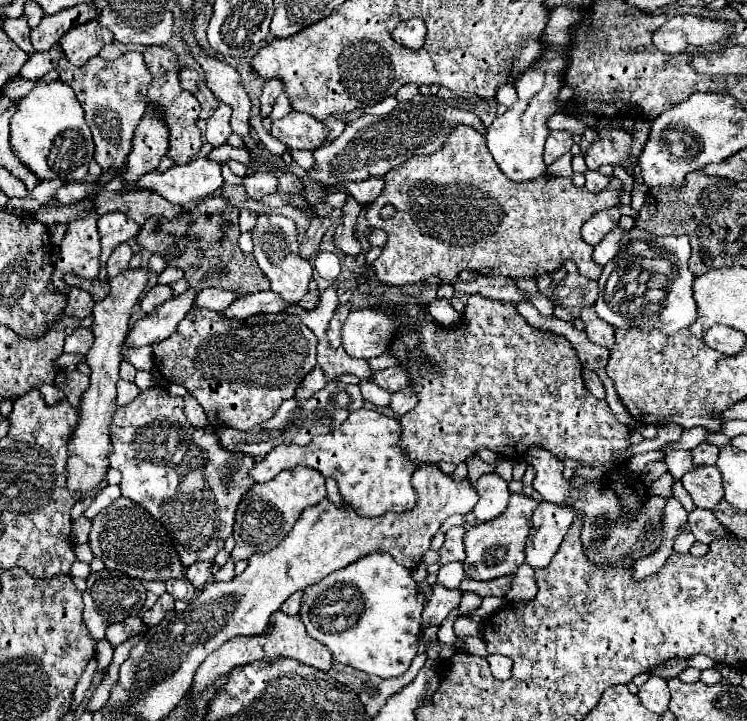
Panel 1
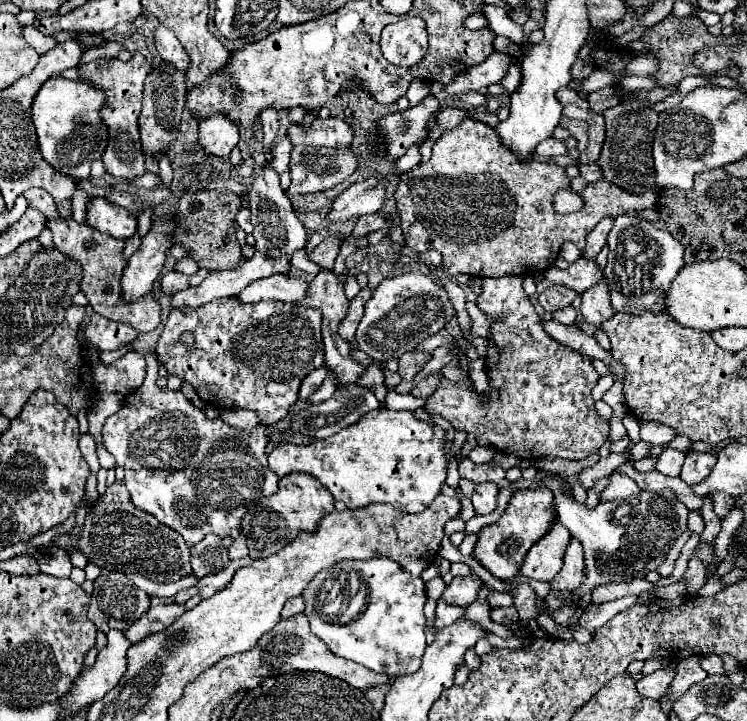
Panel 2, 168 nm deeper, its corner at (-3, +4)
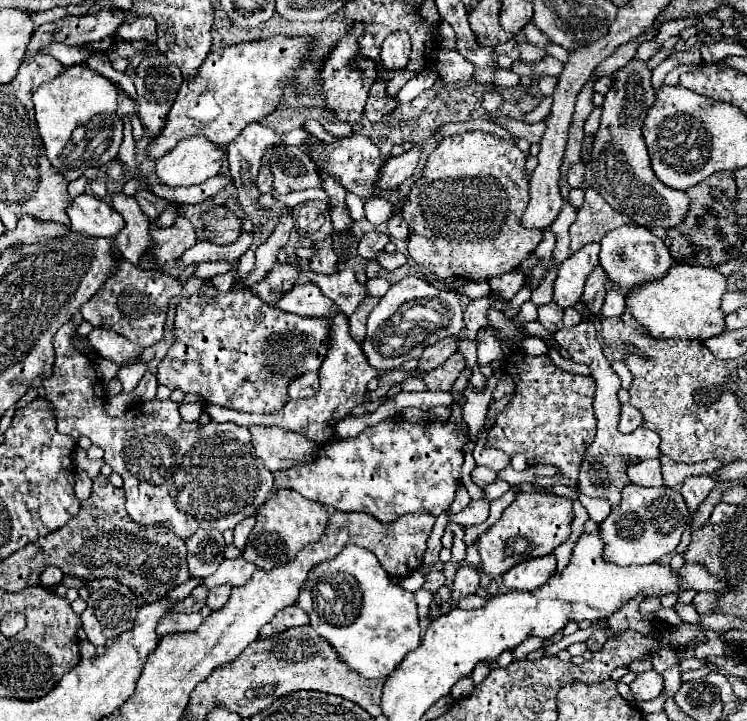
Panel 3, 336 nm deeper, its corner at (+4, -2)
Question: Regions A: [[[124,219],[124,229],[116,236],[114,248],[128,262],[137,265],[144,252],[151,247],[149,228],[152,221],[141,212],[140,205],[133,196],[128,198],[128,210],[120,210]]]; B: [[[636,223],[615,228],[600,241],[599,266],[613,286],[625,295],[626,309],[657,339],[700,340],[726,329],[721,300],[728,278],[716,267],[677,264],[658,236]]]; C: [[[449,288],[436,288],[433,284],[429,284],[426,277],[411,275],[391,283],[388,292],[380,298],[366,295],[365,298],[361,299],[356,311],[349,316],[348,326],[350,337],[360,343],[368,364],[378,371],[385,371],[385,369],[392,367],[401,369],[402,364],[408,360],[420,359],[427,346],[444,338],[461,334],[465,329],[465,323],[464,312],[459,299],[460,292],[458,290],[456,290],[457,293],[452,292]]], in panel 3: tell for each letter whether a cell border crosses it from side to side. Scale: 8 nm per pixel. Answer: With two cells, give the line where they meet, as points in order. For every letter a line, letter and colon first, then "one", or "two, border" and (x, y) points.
A: one
B: two, border (676, 262), (662, 277), (647, 281), (638, 287), (628, 290), (624, 294)
C: two, border (379, 298), (366, 318), (365, 333), (361, 343)

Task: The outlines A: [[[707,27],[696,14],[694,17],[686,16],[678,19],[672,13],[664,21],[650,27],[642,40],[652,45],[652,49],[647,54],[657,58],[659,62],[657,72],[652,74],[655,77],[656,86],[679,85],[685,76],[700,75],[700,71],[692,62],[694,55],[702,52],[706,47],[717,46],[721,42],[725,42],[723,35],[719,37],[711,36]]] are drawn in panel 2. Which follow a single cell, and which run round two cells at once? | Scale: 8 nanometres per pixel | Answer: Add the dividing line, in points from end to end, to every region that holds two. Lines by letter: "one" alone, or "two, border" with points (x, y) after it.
A: one

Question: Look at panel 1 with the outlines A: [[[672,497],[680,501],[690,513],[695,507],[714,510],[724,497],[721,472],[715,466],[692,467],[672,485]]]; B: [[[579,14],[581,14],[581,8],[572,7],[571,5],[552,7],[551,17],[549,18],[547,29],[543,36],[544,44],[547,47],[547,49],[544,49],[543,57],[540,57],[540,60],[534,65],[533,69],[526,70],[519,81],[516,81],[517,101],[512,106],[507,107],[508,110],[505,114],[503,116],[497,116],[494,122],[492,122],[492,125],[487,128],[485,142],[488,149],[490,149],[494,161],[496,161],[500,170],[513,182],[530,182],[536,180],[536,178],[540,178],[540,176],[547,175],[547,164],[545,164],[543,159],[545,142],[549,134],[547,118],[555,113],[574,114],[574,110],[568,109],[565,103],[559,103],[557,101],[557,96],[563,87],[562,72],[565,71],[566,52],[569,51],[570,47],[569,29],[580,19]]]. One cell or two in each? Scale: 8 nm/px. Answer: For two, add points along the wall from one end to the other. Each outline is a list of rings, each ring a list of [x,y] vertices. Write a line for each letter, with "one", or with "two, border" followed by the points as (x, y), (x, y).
A: two, border (681, 479), (682, 486), (696, 506)
B: one

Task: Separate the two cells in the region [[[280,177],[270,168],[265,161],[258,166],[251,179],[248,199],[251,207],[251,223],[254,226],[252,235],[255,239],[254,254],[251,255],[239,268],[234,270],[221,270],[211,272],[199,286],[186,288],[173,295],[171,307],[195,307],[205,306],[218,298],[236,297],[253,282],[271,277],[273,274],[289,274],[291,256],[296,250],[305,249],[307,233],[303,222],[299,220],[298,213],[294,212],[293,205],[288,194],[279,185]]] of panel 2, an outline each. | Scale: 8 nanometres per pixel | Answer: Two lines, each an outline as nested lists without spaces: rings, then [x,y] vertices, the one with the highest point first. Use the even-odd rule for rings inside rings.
[[[265,161],[256,168],[248,182],[251,187],[248,199],[251,207],[250,219],[254,226],[252,232],[255,239],[254,250],[273,259],[279,259],[283,255],[291,259],[293,252],[306,248],[307,233],[306,227],[298,218],[298,213],[294,212],[290,197],[282,190],[279,181],[280,177],[277,172],[270,168],[268,161]]]
[[[255,250],[251,257],[246,259],[242,265],[239,265],[239,268],[211,272],[199,286],[186,288],[186,290],[174,294],[170,303],[171,307],[172,309],[175,307],[200,308],[200,306],[205,306],[205,304],[214,302],[214,300],[218,298],[236,297],[240,295],[243,290],[246,290],[247,286],[251,285],[253,282],[271,277],[273,274],[289,274],[292,270],[290,264],[290,259],[286,255],[283,255],[283,257],[279,259],[273,259],[266,254]]]

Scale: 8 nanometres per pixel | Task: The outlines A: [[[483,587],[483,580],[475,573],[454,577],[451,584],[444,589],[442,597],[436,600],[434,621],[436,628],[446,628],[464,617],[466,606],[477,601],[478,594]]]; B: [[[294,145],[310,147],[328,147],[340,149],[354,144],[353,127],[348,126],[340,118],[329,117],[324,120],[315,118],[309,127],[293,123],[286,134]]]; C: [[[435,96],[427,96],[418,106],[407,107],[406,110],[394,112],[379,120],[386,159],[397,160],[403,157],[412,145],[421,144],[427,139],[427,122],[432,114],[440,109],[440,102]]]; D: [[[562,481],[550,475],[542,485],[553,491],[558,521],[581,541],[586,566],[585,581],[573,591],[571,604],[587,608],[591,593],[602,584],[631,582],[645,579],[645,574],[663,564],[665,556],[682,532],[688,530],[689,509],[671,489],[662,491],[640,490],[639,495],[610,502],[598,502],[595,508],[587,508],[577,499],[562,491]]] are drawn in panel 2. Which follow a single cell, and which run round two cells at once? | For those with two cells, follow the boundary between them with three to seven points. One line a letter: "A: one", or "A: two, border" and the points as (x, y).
A: two, border (442, 596), (449, 604), (465, 607)
B: one
C: one
D: one

